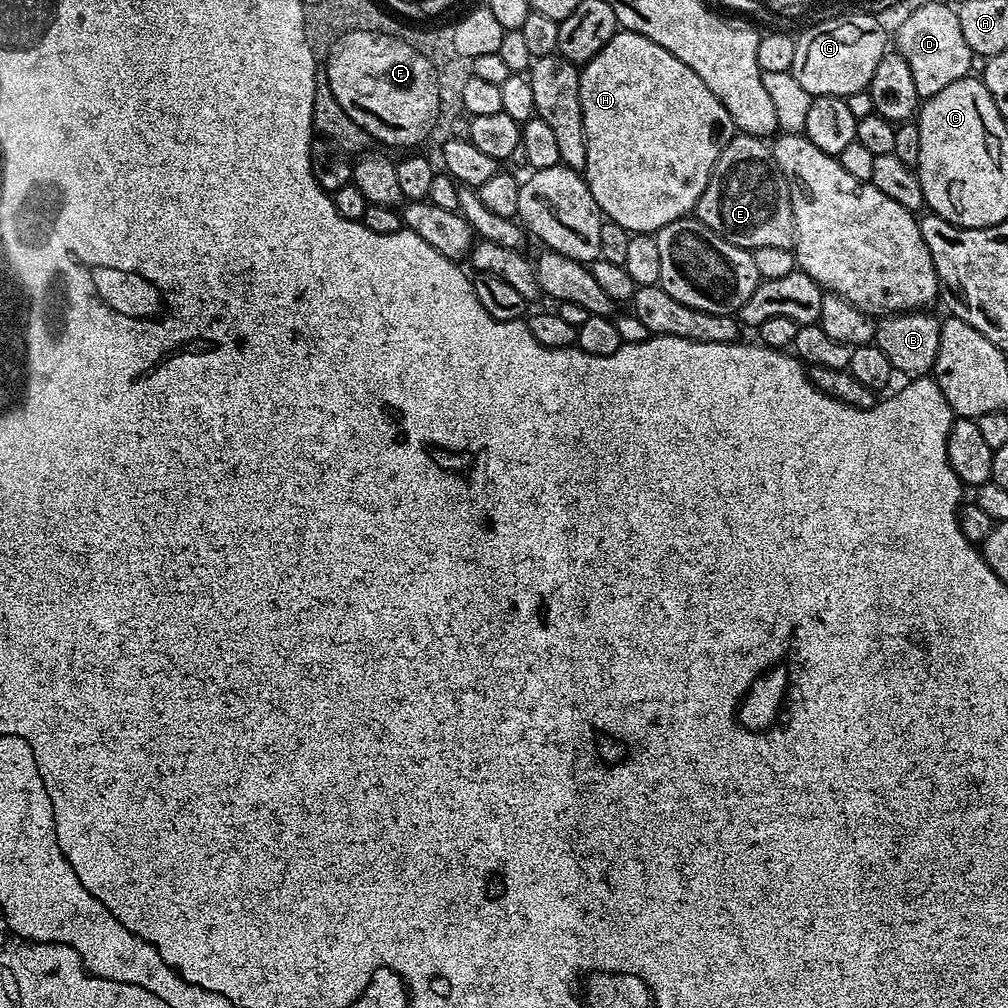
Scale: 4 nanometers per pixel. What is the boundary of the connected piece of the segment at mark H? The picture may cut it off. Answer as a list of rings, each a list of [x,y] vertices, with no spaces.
[[[618,30],[612,35],[610,42],[606,42],[606,46],[602,46],[602,50],[598,50],[598,54],[594,54],[594,58],[590,58],[588,63],[580,68],[580,101],[582,102],[582,122],[586,134],[586,166],[582,170],[582,175],[588,181],[590,194],[594,194],[594,202],[600,208],[601,213],[607,219],[618,222],[618,226],[622,226],[630,234],[655,234],[670,222],[683,220],[689,214],[695,213],[696,203],[702,198],[702,194],[710,182],[710,174],[714,170],[722,150],[738,132],[736,123],[730,118],[726,106],[722,106],[722,102],[718,102],[718,98],[714,98],[714,94],[710,94],[706,82],[702,82],[702,78],[698,78],[698,74],[694,74],[694,70],[690,70],[690,66],[686,66],[686,62],[674,58],[674,54],[670,54],[670,50],[658,46],[658,42],[650,42],[650,38],[637,32]]]

